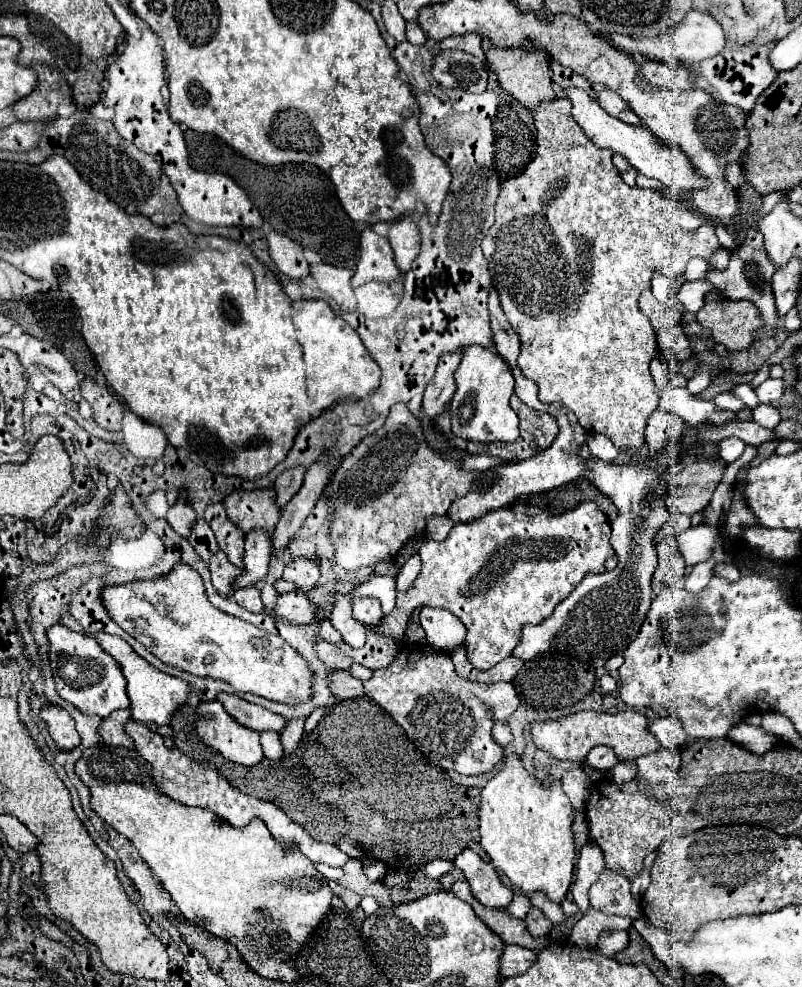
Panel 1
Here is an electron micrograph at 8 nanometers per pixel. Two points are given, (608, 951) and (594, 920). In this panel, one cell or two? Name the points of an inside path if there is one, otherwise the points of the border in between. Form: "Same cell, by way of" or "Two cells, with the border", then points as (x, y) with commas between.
Two cells, with the border (597, 949), (597, 943), (600, 939), (600, 936), (602, 935), (602, 932), (605, 932), (606, 930), (628, 931)

